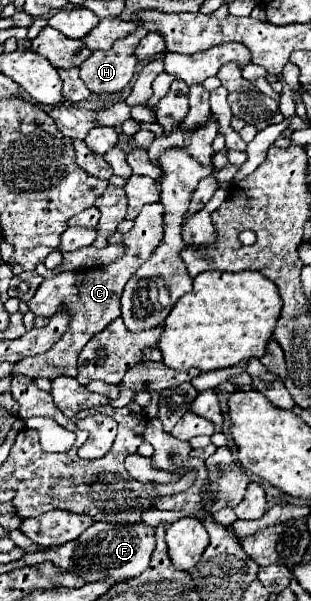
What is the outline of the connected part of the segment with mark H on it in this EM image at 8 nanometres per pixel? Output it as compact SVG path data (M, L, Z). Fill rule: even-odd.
M142 23L132 35L116 41L108 51L92 51L92 55L80 65L80 79L94 95L114 95L122 91L136 69L134 47L140 37L156 31L150 23Z

